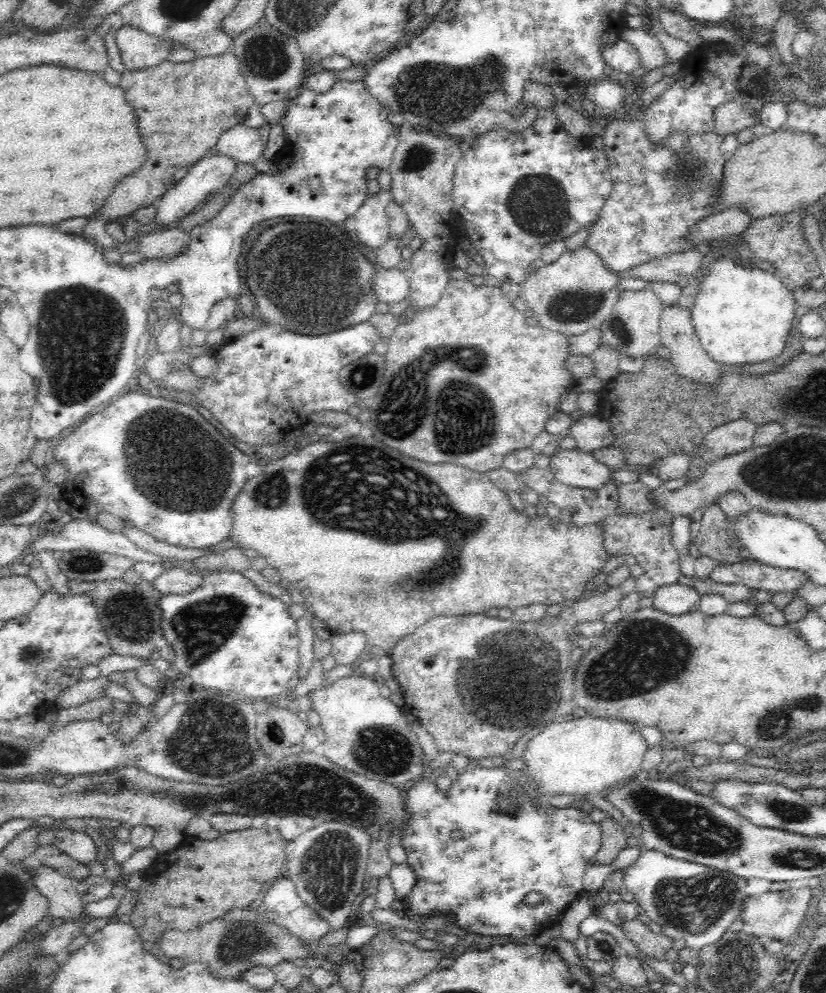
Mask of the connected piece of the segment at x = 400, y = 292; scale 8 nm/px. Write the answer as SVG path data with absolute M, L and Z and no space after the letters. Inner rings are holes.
M397 267L378 269L372 278L372 288L378 297L378 302L384 302L390 306L406 299L410 294L408 279Z

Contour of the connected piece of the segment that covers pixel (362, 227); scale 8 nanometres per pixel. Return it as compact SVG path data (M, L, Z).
M381 190L376 196L368 195L354 216L343 222L346 232L354 232L370 252L381 248L389 239L385 208L392 200L390 191Z

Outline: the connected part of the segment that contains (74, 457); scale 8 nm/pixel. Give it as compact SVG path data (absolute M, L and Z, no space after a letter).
M130 392L126 396L116 396L107 406L101 407L91 413L92 416L86 416L78 425L61 435L61 439L52 451L49 459L60 461L68 476L64 488L62 488L62 497L68 498L72 506L76 508L85 508L91 502L101 506L102 515L108 514L117 516L124 520L130 520L134 528L153 536L158 542L165 542L172 546L182 548L210 548L225 546L225 539L228 538L232 530L232 502L240 490L246 484L246 465L250 462L246 453L240 451L234 444L224 438L224 435L211 425L196 409L188 404L183 404L181 400L168 400L166 396L144 396L138 392Z

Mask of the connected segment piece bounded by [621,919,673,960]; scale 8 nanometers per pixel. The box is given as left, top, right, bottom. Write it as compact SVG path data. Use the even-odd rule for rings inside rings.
M638 919L623 922L621 928L626 938L646 957L664 960L666 952L672 949L673 940L670 937L664 933L654 933Z

